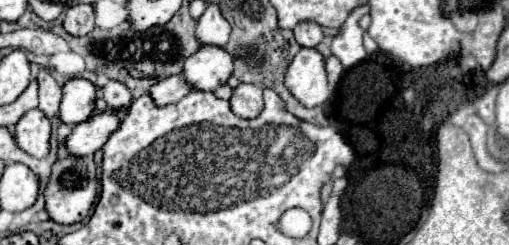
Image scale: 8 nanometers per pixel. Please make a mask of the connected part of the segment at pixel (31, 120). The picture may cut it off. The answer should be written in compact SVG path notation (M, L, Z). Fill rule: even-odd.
M34 108L16 124L16 142L18 146L34 158L46 158L50 152L50 118Z

